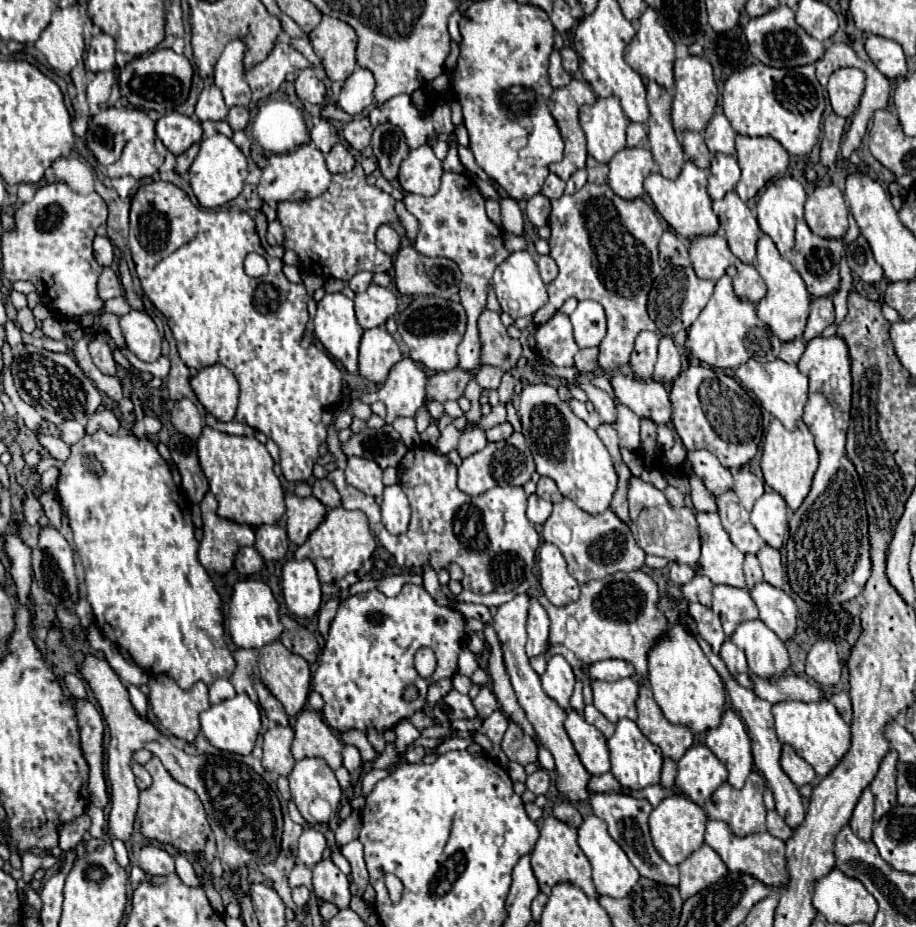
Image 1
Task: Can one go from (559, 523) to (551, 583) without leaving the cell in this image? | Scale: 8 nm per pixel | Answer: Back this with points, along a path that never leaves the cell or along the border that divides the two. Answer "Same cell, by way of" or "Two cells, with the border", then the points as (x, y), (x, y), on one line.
Two cells, with the border (542, 541), (551, 543), (560, 550), (565, 562), (568, 564), (568, 571), (577, 579), (581, 586)

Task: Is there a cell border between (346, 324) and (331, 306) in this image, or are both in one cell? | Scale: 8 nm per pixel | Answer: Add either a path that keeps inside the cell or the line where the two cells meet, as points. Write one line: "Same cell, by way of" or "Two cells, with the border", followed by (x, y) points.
Same cell, by way of (339, 313)

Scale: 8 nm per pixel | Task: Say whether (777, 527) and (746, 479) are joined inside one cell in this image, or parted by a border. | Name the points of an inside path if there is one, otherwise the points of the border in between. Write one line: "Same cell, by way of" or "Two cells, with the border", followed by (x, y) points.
Two cells, with the border (751, 512), (754, 503), (764, 494), (766, 487)

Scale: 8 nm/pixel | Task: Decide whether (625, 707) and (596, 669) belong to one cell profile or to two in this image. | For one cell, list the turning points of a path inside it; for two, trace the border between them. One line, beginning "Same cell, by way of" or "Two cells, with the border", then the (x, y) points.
Two cells, with the border (588, 678), (601, 679), (604, 681), (612, 682), (617, 681), (618, 679), (636, 677)

